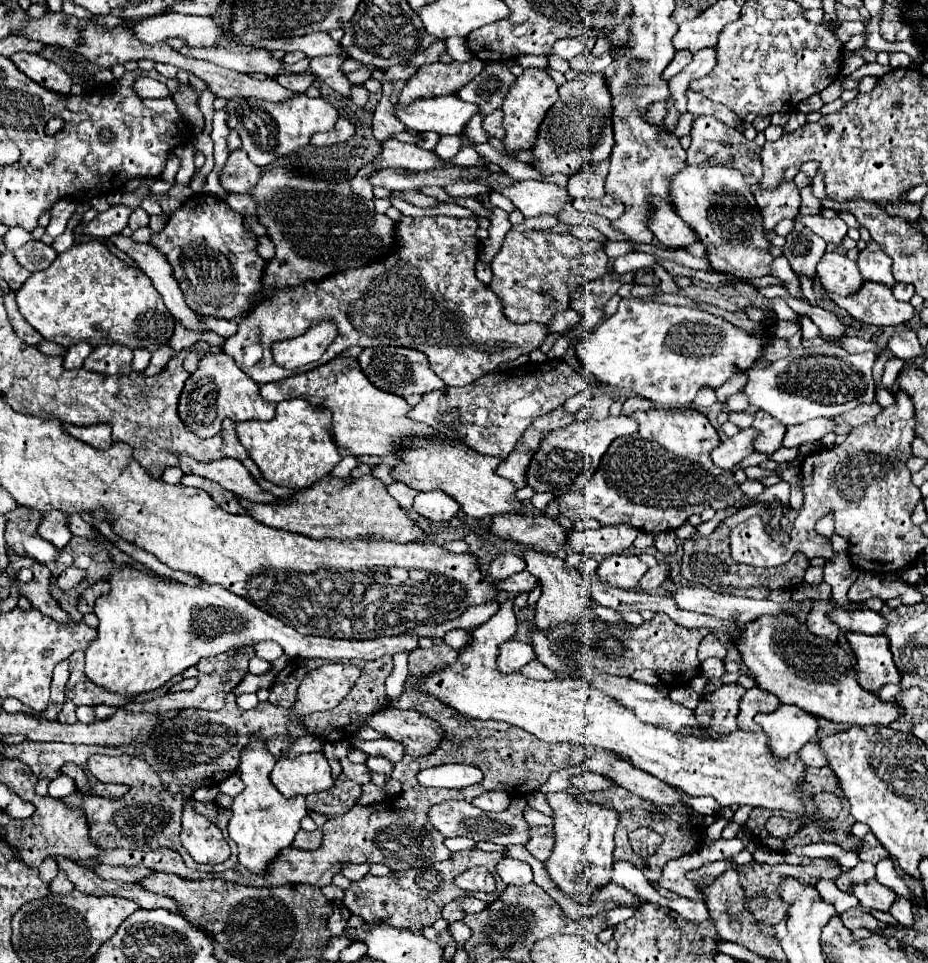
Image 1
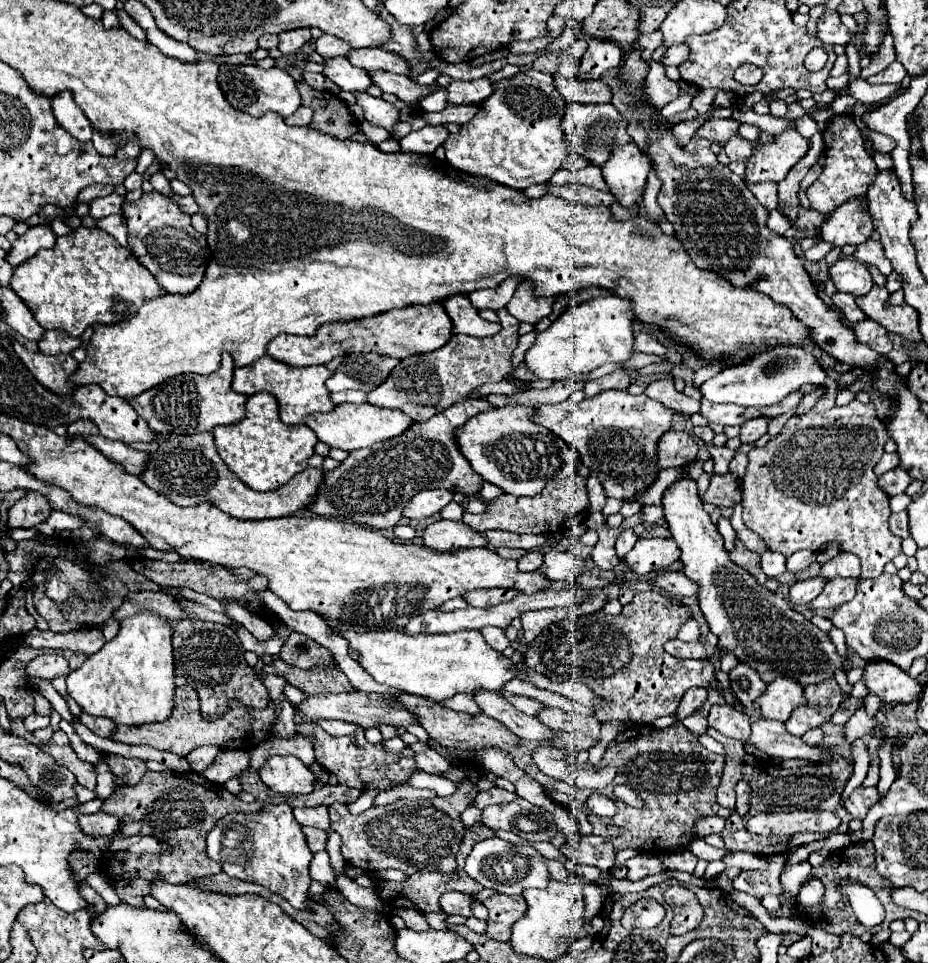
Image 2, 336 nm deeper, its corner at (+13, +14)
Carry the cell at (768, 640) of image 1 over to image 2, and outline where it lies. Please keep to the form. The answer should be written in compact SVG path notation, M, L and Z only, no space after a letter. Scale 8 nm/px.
M684 477L676 481L662 497L664 507L664 519L668 521L668 529L672 533L672 539L678 543L684 563L684 573L690 581L698 585L698 601L700 609L704 613L704 619L710 625L710 631L718 637L718 647L726 649L736 655L738 661L744 661L746 665L752 665L762 677L764 683L772 683L776 677L792 677L800 681L802 687L822 683L826 679L832 679L836 669L844 669L844 659L838 655L834 643L830 641L828 633L820 631L812 621L808 621L802 613L792 609L790 601L784 595L772 593L766 587L758 585L758 581L746 573L746 569L740 569L730 559L730 553L724 549L724 539L718 533L716 525L712 523L710 515L704 511L702 501L698 497L696 483L690 477Z

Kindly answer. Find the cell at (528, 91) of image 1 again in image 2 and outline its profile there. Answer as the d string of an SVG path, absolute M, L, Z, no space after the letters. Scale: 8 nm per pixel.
M526 71L516 73L514 77L502 79L494 85L494 93L480 103L480 111L476 117L460 129L460 133L450 135L444 143L446 147L446 161L458 171L474 175L474 177L486 177L500 185L512 187L512 189L526 189L536 183L550 181L554 171L562 167L572 155L568 151L564 133L560 129L560 121L566 113L566 101L560 91L554 89L554 79L548 73L542 71Z

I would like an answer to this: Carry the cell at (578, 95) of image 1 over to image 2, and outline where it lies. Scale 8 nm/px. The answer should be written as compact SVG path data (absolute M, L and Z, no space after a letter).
M590 39L590 45L580 63L580 75L576 79L578 81L600 79L608 69L620 67L620 63L622 63L622 51L616 45L612 45L610 41Z

